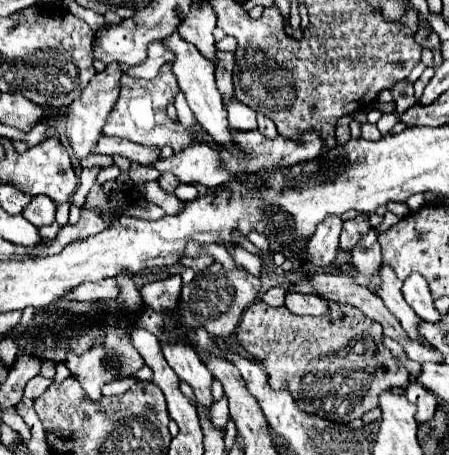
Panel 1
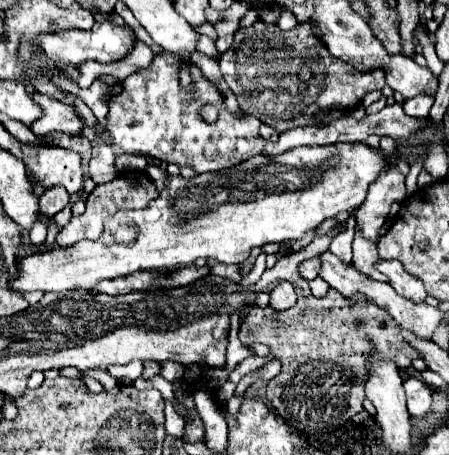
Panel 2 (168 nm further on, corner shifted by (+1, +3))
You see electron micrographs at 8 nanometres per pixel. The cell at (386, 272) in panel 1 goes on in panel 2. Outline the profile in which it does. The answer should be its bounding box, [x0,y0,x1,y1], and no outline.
[352,229,388,281]

